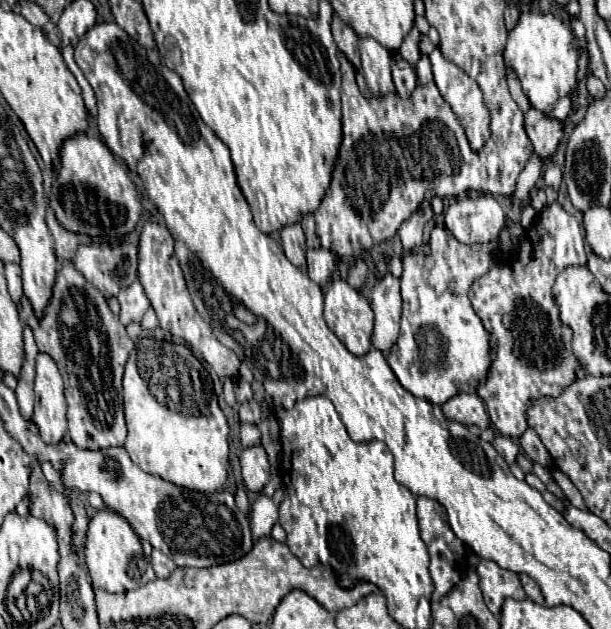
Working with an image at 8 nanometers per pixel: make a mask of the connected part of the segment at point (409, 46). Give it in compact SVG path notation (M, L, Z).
M412 29L412 31L410 31L410 35L404 39L402 47L398 49L398 51L400 51L400 55L402 55L402 59L406 59L412 67L414 67L414 65L418 63L418 59L420 59L420 51L418 51L418 37L420 37L418 29Z

